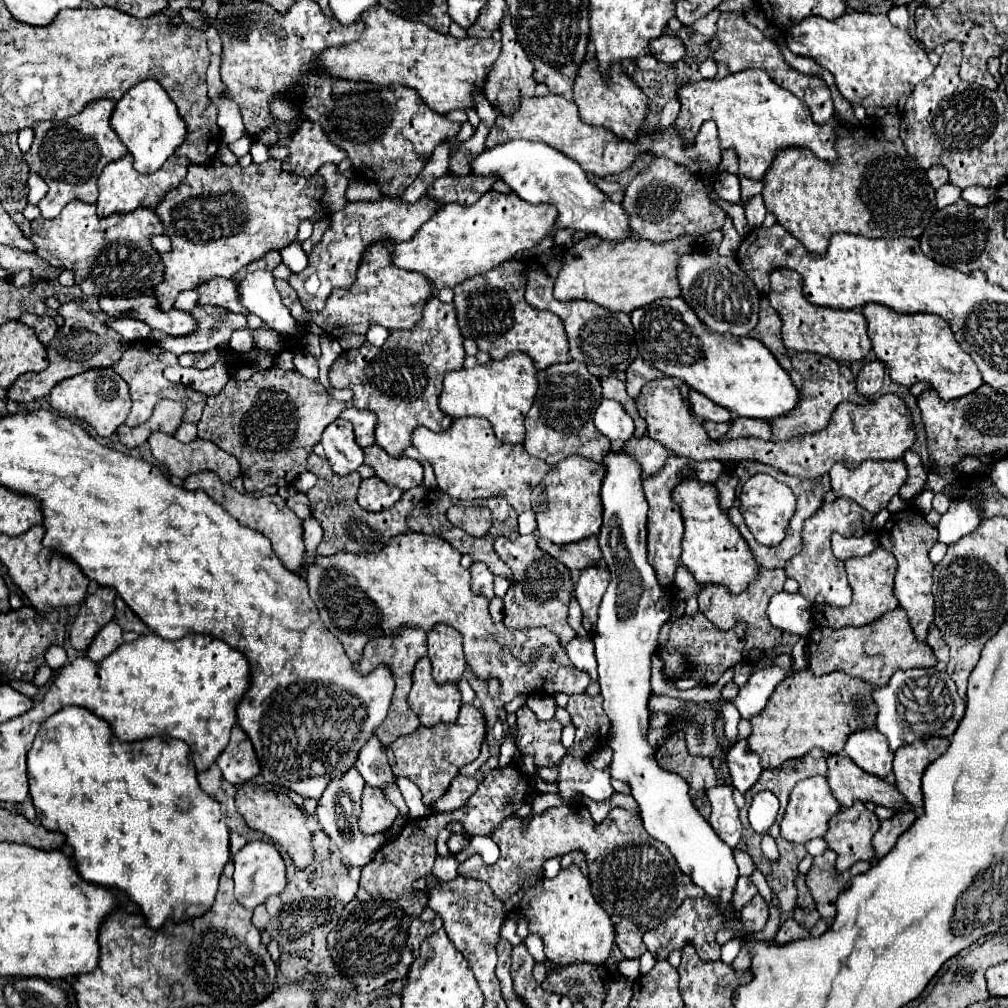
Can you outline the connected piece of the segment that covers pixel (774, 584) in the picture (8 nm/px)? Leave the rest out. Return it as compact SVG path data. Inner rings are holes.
M762 569L756 575L756 579L748 585L748 589L742 591L740 595L732 595L722 585L706 585L702 589L702 593L698 595L700 613L704 613L708 617L708 621L712 621L720 629L730 629L730 627L736 625L736 621L746 621L748 623L748 631L746 631L744 659L748 663L756 663L762 653L768 653L776 645L782 643L782 633L780 633L780 629L772 629L772 623L768 621L768 615L766 615L766 607L768 607L770 597L774 593L780 593L782 591L784 581L786 581L784 569Z

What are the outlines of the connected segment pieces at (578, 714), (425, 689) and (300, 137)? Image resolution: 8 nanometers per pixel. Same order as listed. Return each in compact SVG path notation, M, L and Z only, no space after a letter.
M582 693L582 695L570 695L570 701L566 705L566 711L570 713L572 721L576 723L576 741L574 745L566 751L566 755L570 757L580 757L582 761L586 761L592 753L600 751L602 747L608 745L608 735L610 735L610 721L606 717L606 713L602 711L602 697L600 695L594 695L590 697L588 693Z
M422 657L416 663L412 681L414 685L408 695L408 705L418 715L422 725L456 721L462 705L460 689L456 683L436 683L428 657Z
M312 121L302 123L302 127L288 141L288 149L290 157L282 163L282 167L300 177L312 177L324 163L338 165L346 159L344 149L332 145L324 129Z

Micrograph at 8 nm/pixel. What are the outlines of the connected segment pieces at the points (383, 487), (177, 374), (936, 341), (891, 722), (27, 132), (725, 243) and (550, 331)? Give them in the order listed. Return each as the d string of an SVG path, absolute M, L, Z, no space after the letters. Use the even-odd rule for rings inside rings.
M370 477L360 483L358 503L366 511L384 511L390 509L402 497L402 493L402 489L384 483L380 477Z
M216 361L216 365L212 365L208 369L194 369L194 367L174 365L174 367L168 367L164 371L164 375L174 383L188 385L194 391L200 391L204 395L218 395L230 379L228 369L222 361Z
M870 303L862 307L868 321L868 337L872 351L888 367L888 373L898 385L914 385L920 381L930 383L942 399L958 399L976 391L984 381L972 357L956 343L950 325L936 315L924 313L896 313L886 305Z
M942 667L906 671L898 669L890 677L888 685L872 689L872 701L878 707L876 729L888 737L892 751L916 739L950 737L956 731L966 709L964 701L956 693L954 681Z
M30 127L18 131L18 147L20 147L24 153L28 153L30 145L32 145L32 139L34 139L34 131L32 131Z
M726 217L726 223L722 227L722 233L724 233L724 239L722 239L720 247L718 247L718 253L720 255L732 255L734 257L736 255L736 249L740 245L740 235L736 233L736 229L732 225L732 217Z
M510 259L484 275L470 277L468 281L456 285L454 307L460 331L464 337L474 339L478 343L478 349L490 353L490 357L496 361L514 351L522 351L532 357L536 369L568 363L572 359L568 355L568 339L560 317L550 311L536 311L524 299L528 273L530 267L526 261Z

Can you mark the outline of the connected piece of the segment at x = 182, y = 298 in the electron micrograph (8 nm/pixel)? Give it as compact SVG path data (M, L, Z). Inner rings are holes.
M188 289L188 291L178 295L174 307L176 309L194 309L196 303L198 303L198 291L196 289Z

